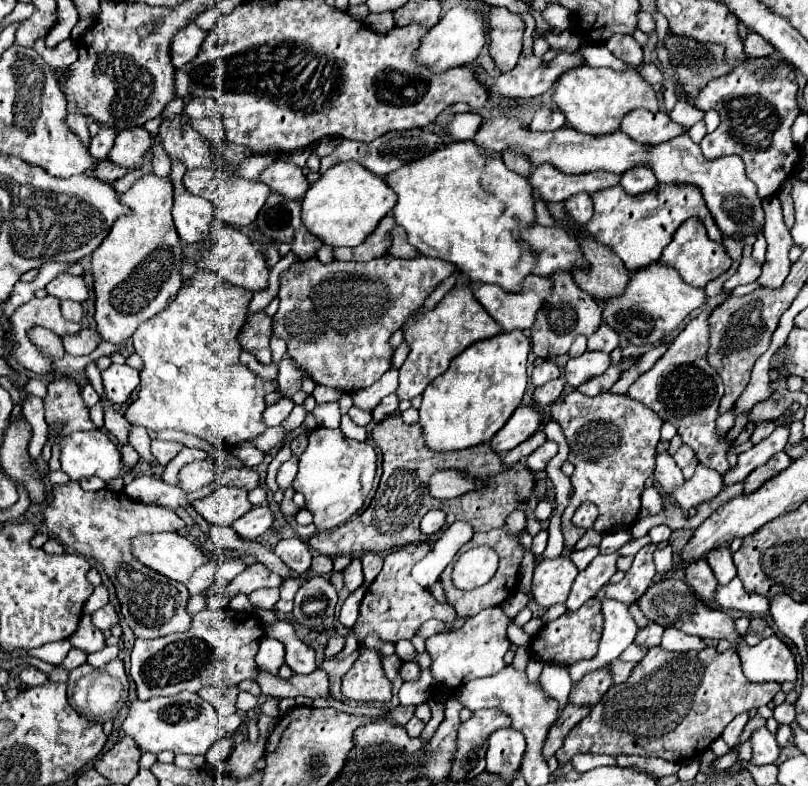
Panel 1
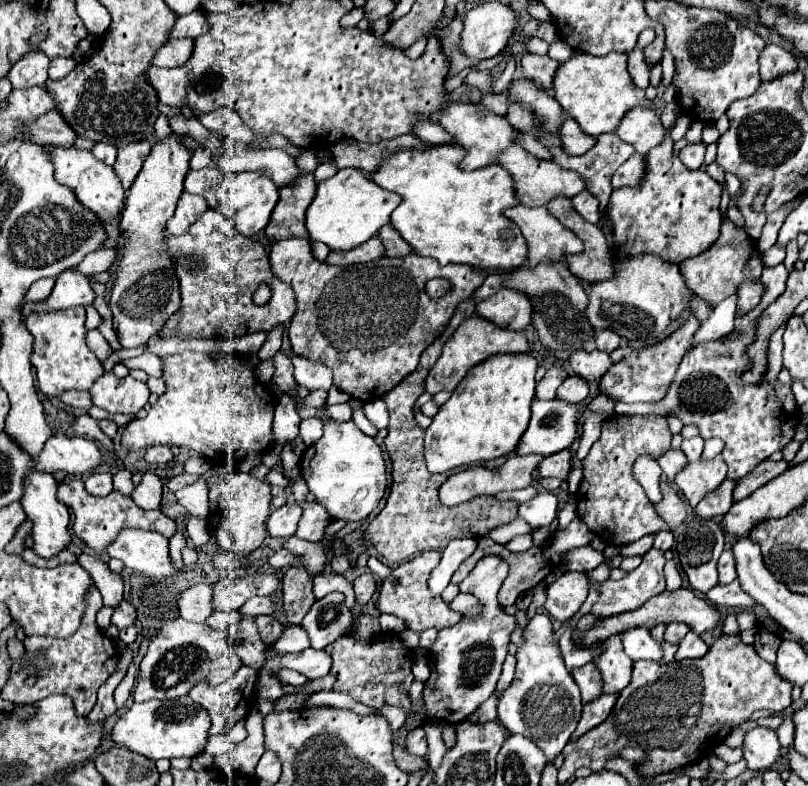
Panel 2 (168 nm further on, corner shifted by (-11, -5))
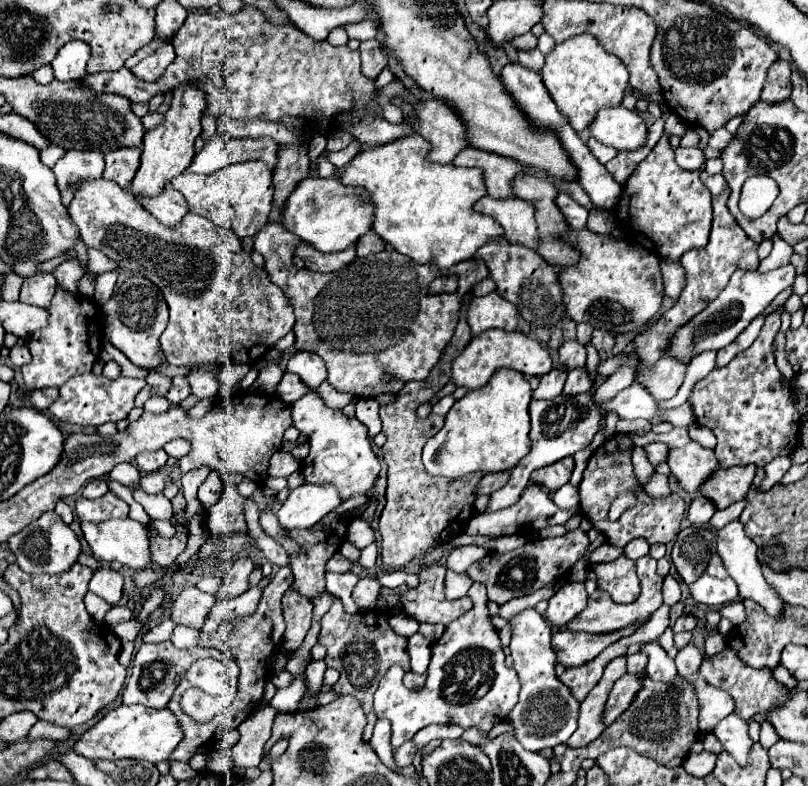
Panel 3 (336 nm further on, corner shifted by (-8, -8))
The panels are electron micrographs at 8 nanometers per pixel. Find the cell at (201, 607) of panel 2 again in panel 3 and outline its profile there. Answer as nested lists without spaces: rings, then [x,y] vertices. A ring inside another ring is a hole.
[[[165,618],[165,620],[161,620],[159,624],[155,624],[153,628],[149,628],[147,632],[145,632],[145,636],[143,636],[143,642],[151,642],[151,644],[159,644],[159,642],[165,642],[165,640],[169,640],[169,636],[171,636],[171,632],[173,632],[173,628],[175,628],[175,624],[173,624],[173,620],[169,620],[169,618]]]

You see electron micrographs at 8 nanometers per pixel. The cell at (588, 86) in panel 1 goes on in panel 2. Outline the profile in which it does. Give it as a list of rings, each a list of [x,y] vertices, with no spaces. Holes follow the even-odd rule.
[[[574,53],[574,57],[562,63],[554,77],[556,101],[562,109],[576,119],[584,133],[598,137],[602,133],[616,131],[622,117],[634,107],[650,107],[654,109],[654,101],[646,99],[644,89],[636,87],[628,67],[624,53],[608,53],[604,57],[594,57],[588,53]]]

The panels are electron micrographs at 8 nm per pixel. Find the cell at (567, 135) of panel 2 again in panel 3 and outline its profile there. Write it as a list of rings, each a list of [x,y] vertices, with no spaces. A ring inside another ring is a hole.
[[[589,138],[589,140],[587,140],[587,146],[589,146],[589,150],[593,152],[593,156],[595,156],[601,164],[607,164],[607,162],[609,162],[611,158],[615,158],[615,154],[619,152],[619,150],[615,150],[615,148],[609,148],[609,146],[597,142],[595,138]]]

